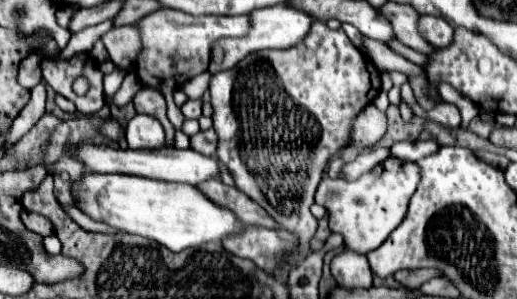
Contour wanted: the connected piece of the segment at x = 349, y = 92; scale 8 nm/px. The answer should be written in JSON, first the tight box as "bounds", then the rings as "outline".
{"bounds":[209,21,381,271],"outline":[[[315,21],[313,23],[313,27],[309,29],[309,35],[307,35],[307,45],[305,43],[297,43],[295,47],[289,47],[289,49],[283,49],[283,51],[277,51],[277,49],[255,51],[255,53],[249,53],[243,61],[239,61],[233,69],[215,73],[211,77],[209,93],[211,93],[211,105],[215,109],[213,123],[215,123],[215,131],[217,131],[217,137],[219,137],[219,143],[217,143],[217,157],[219,157],[219,161],[223,165],[227,165],[229,173],[235,179],[235,187],[239,191],[245,191],[245,195],[249,195],[249,199],[253,199],[255,203],[265,207],[265,211],[269,211],[269,215],[273,215],[273,219],[277,219],[277,223],[281,223],[281,229],[297,235],[297,245],[291,251],[283,253],[283,271],[287,271],[293,263],[297,263],[297,261],[307,257],[309,241],[311,241],[311,237],[317,231],[317,219],[309,211],[311,205],[313,205],[315,189],[317,189],[317,185],[319,185],[319,181],[321,181],[321,177],[325,173],[325,167],[327,167],[329,159],[337,151],[341,151],[345,147],[345,143],[349,143],[349,131],[353,127],[353,119],[355,119],[357,111],[367,107],[377,97],[379,91],[381,91],[381,77],[379,77],[379,71],[373,67],[373,63],[349,41],[349,37],[343,33],[343,29],[331,31],[323,21],[319,21],[319,23]]]}

